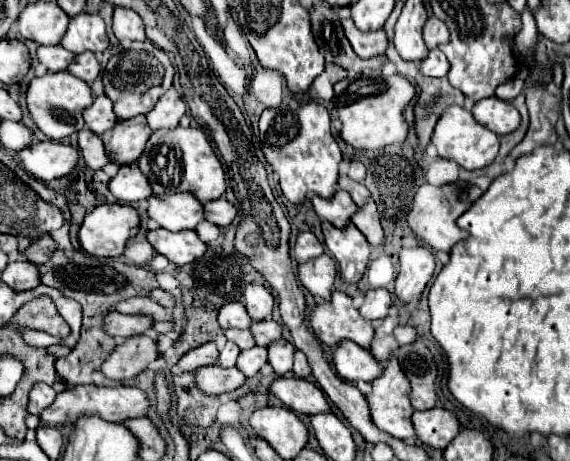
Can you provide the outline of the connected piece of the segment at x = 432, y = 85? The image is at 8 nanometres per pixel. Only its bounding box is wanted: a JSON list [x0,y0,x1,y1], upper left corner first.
[413,75,465,151]

